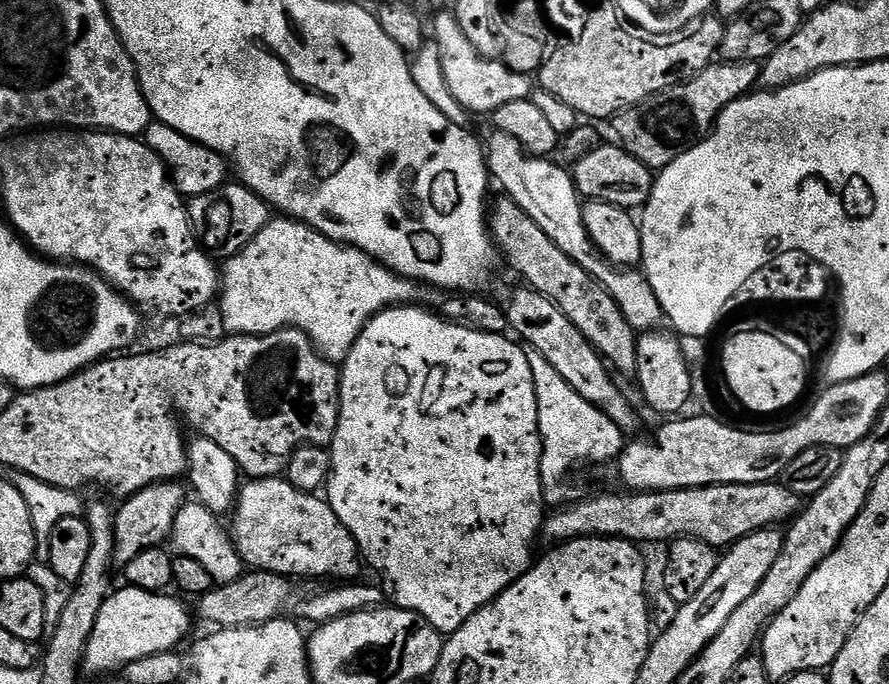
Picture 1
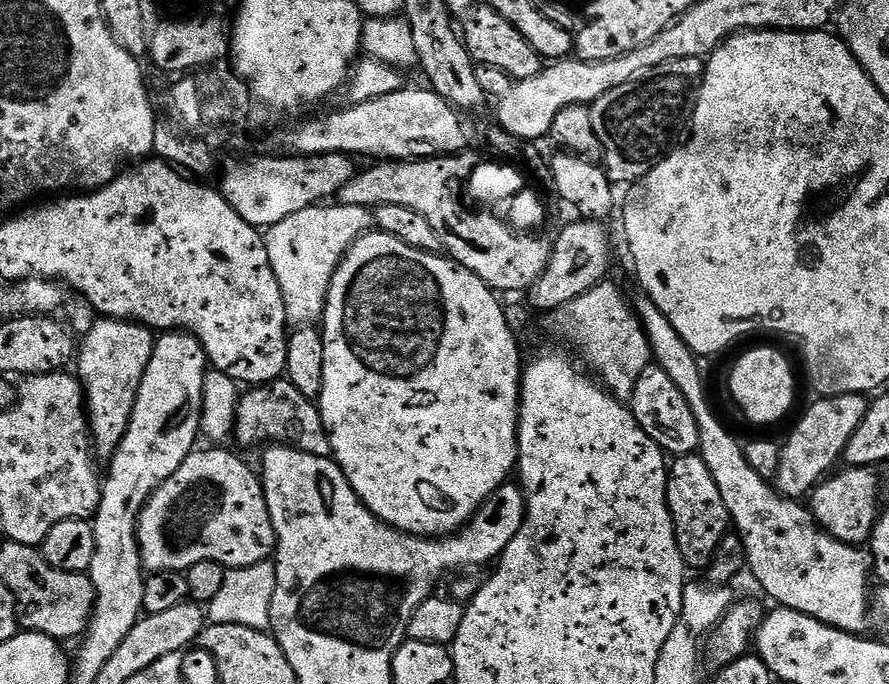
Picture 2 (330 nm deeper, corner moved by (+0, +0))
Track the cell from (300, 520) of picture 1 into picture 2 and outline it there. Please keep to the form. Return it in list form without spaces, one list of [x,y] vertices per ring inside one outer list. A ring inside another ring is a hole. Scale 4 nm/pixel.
[[[208,446],[205,452],[194,450],[158,486],[158,490],[146,502],[136,522],[136,540],[140,544],[140,557],[149,573],[162,570],[187,572],[194,562],[213,560],[225,568],[245,568],[269,559],[276,551],[276,535],[270,522],[270,510],[266,506],[264,485],[232,452],[223,452],[223,447]]]

